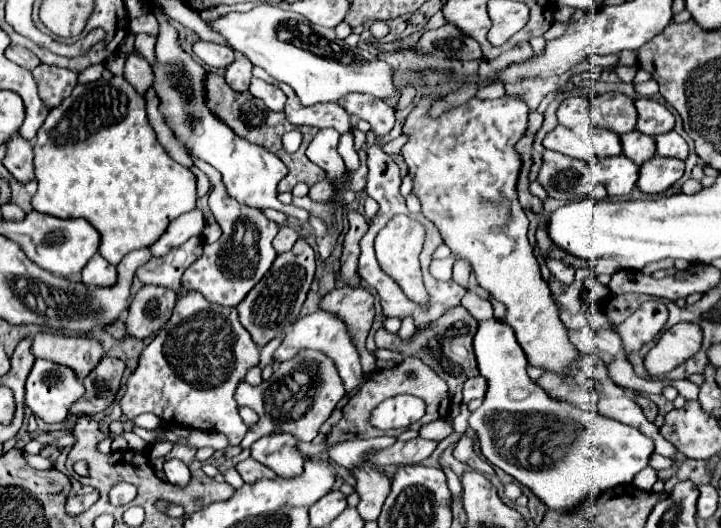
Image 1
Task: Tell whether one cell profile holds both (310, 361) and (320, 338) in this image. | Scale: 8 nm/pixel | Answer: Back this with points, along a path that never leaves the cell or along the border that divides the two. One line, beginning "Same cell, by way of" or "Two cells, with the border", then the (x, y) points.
Two cells, with the border (283, 363), (295, 359), (302, 351), (319, 351), (332, 360), (336, 373)

